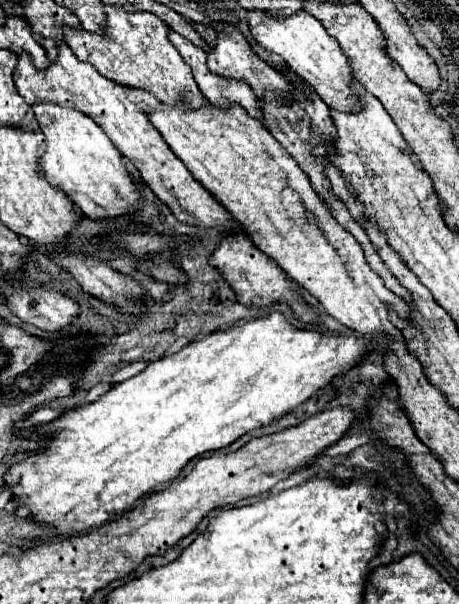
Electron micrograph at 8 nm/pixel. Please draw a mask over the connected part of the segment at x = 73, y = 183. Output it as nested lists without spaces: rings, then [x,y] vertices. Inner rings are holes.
[[[52,101],[34,103],[34,113],[48,143],[38,163],[52,185],[60,187],[68,199],[72,199],[76,207],[92,219],[124,215],[136,209],[138,193],[132,175],[128,173],[120,151],[102,127],[90,119],[90,115],[72,107],[60,107]]]

